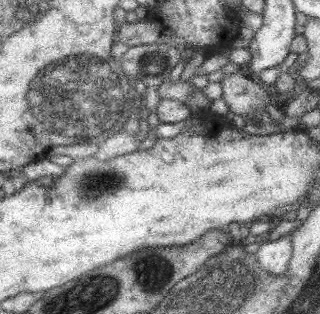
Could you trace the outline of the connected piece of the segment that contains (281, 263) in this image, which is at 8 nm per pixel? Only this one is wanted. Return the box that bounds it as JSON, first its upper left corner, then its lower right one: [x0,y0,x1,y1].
[256,233,293,275]

